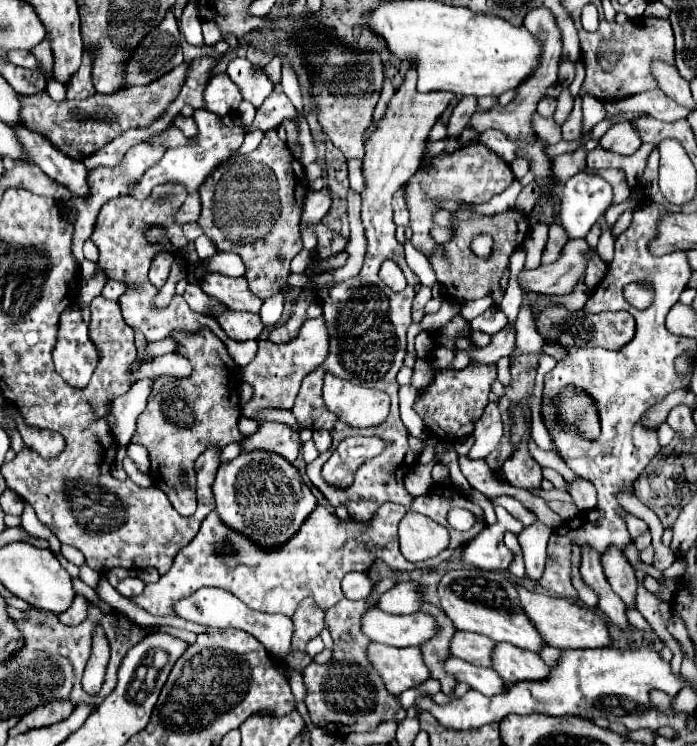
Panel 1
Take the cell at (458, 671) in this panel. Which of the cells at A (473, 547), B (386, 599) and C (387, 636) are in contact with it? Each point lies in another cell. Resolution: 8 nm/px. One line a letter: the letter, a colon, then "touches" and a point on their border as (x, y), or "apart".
A: apart
B: apart
C: apart

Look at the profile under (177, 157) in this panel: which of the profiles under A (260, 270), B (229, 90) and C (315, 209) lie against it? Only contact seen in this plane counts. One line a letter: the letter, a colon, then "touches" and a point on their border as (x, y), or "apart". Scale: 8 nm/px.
A: touches (215, 170)
B: touches (217, 114)
C: apart

